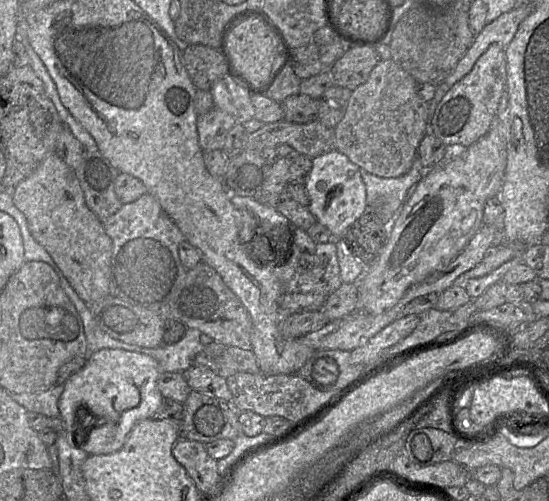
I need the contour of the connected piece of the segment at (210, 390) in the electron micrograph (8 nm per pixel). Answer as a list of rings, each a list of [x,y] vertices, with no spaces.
[[[192,365],[183,374],[192,390],[231,403],[232,394],[226,379],[214,373],[210,368]]]

